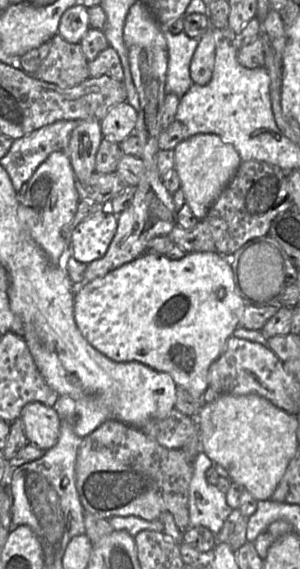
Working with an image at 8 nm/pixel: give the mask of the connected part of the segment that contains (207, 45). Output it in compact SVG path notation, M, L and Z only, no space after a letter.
M210 28L198 40L190 63L190 77L194 84L206 85L212 77L215 48L221 37L228 36L229 31Z

